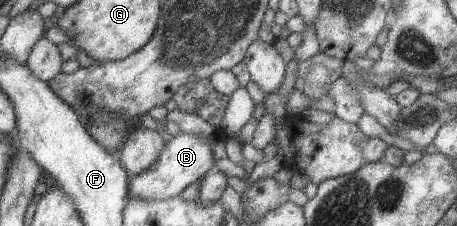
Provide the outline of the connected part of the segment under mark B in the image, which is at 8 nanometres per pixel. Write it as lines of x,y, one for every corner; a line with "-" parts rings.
179,132
165,144
160,156
148,166
148,170
129,178
129,198
164,200
178,196
187,186
213,172
214,162
215,159
205,136

